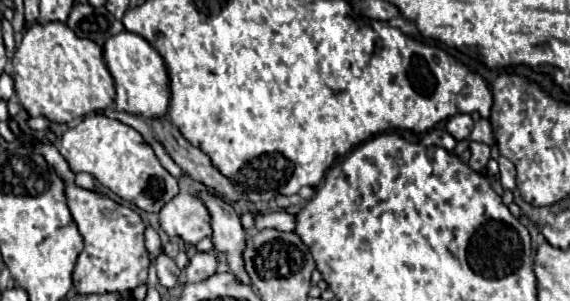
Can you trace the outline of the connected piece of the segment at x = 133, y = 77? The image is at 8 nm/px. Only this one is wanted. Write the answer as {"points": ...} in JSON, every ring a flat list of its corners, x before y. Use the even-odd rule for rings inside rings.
{"points":[[123,30,103,44,103,62,115,82,115,108,145,118,165,116,169,108,169,76,159,52,141,36]]}

